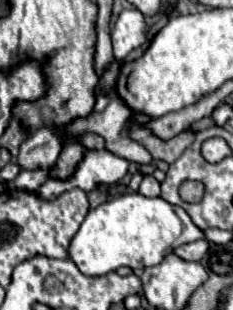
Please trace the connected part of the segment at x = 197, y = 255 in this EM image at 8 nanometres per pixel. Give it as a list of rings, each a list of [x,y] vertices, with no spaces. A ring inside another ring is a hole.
[[[199,239],[199,241],[193,241],[193,243],[179,245],[179,249],[175,249],[175,253],[185,261],[201,261],[201,257],[207,253],[207,249],[209,249],[209,241]]]

